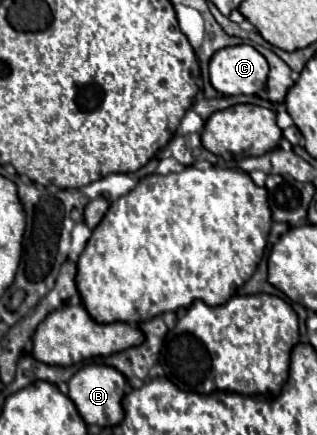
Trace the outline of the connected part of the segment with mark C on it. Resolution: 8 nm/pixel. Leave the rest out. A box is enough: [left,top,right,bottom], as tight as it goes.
[210,44,268,94]

